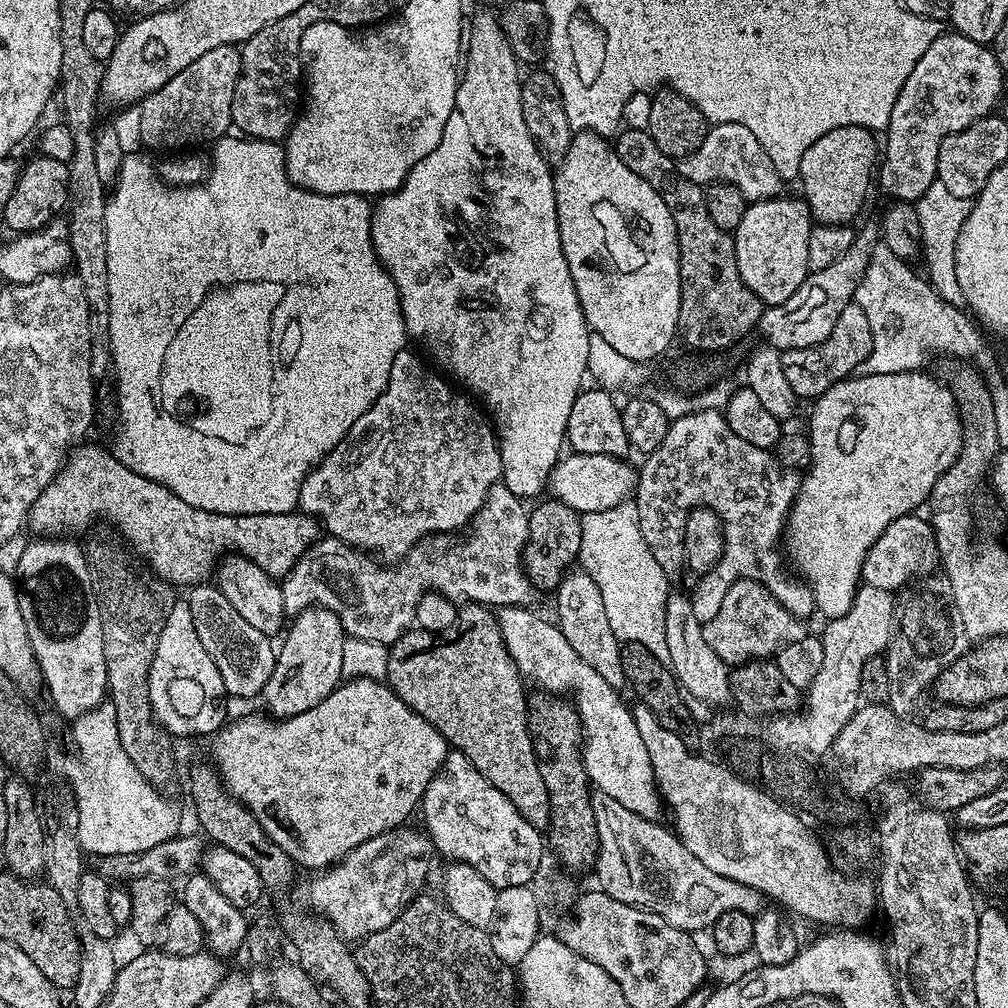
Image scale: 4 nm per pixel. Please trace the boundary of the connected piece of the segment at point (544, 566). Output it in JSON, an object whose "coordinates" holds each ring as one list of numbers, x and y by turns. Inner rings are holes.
{"coordinates":[[556,499,543,500,539,501,541,504,536,509,533,507,528,513,528,541,524,547,522,563,525,574,537,589,555,590,560,584,560,579,563,578,565,572,569,571,570,565,580,555,582,546,581,513]]}

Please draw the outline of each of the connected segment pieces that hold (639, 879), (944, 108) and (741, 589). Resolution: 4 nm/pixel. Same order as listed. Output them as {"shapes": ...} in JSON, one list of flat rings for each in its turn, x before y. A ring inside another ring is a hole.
{"shapes":[[[609,796,593,799,592,809,596,820,594,869,596,868,599,882,597,885,607,896,658,914,660,918,669,922,670,926,693,934,699,933,698,930,711,929,712,924,729,910,740,910,751,917,755,917,756,913,761,911,761,893,750,886,735,882,732,878,717,874,710,867,703,865,690,850,686,850,686,846,682,846,679,836,671,827,663,828,663,823,642,818,634,814,634,810,626,810,626,806,614,802,614,798]],[[955,30,945,31,938,38,934,38,934,42,930,42,930,50,926,50,926,54,922,54,922,58,918,58,918,66,914,66,914,70,910,70,910,78,906,78,906,82,902,86,902,90,898,94,898,102,894,102,894,110,890,110,890,122,886,126,888,132,888,141,882,144,882,167,878,172,878,186,891,199,896,202,915,202,926,194,926,190,930,189,932,183,936,182,936,171,938,170,938,150,942,146,942,142,950,134,954,134,958,130,966,130,966,126,970,126,974,122,978,122,984,116,993,115,997,111,996,103,1000,100,1000,95,1004,92,1004,80,1006,73,1002,70,1002,66,998,62,995,52,986,44,979,44,970,38,966,38,961,32]],[[735,580,718,606,718,614,704,624,704,637,710,650,718,654,729,666,744,664,748,660,775,657,790,642,798,642,806,634,805,621,790,614,757,580]]]}

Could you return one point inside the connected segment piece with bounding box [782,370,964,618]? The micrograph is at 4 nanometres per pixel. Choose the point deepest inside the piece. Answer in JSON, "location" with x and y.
{"location":[880,442]}

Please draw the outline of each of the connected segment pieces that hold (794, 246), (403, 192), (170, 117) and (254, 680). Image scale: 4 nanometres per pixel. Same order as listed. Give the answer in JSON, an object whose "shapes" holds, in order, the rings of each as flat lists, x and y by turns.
{"shapes":[[[787,194,749,203,746,214,742,214,742,222,738,222,734,233,738,274,742,274,742,282,746,282,766,306,786,302,786,298,790,298,808,277,808,250,813,226,812,215,804,200,791,200]],[[480,12,473,20,471,17,470,27,466,32,466,55,462,60,462,71,456,86,454,110,450,110,446,130,442,130,442,142,438,142,438,146,430,150,426,158,422,158,412,167,403,186,397,192,389,192,379,197,372,214,372,245,376,257,380,259,380,265,396,283,404,315,404,329,413,341,416,339,441,364,439,367,457,385,465,384,473,397,481,396,484,399,483,407,490,416,492,411,494,431,500,442,500,457,504,467,502,482,508,487,510,494,529,498,528,496,536,495,539,497,539,492,544,492,549,487,549,472,562,456,560,447,563,449,566,444,570,406,574,406,577,396,582,391,580,383,588,376,590,329,582,314,574,282,570,278,570,266,566,266,566,258,562,254,562,238,558,234,554,194,554,172,538,150,534,138,530,138,530,130,526,130,526,118,522,118,522,75,520,76,519,67,521,68,521,65,512,53,512,47,504,33,504,25,498,19,497,13,495,16,492,12]],[[234,44,226,46,218,46,214,50,206,50,206,54,202,54,202,58,194,58,194,62,190,62,190,66,186,66,186,70,182,70,182,74,174,74,174,78,170,78,170,82,166,82,166,86,162,86,154,94,150,94,145,100,140,101,138,111,140,111,140,140,148,148,176,148,172,150,184,150,187,144,200,144,203,140,207,142,215,142,225,135,233,127,232,123,232,99,234,98,234,86,240,77,240,48]],[[197,582,187,589,186,599,190,606,190,614,194,622,194,630,198,630,198,638,202,638,202,646,206,646,206,654,214,658,214,666,218,666,218,674,222,674,224,691,229,697,232,696,256,696,263,693,266,682,276,665,277,649,272,648,269,637,262,630,250,626,230,602,226,602,226,594,222,594,220,589,212,582]]]}

